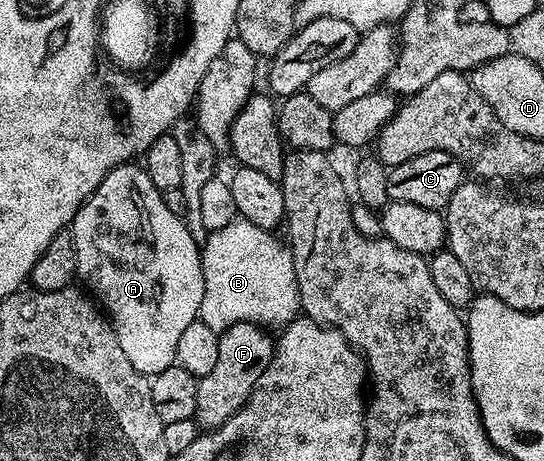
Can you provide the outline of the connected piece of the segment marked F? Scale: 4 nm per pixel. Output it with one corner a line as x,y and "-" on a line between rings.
237,323
219,334
216,365
207,376
199,378
196,389
194,419
199,428
223,427
249,401
250,394
274,356
275,340
269,335
257,323

